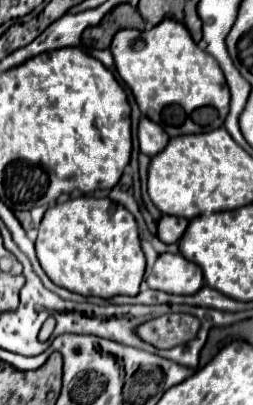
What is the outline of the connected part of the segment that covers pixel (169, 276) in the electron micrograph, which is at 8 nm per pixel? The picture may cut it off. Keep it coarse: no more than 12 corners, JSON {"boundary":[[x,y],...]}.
{"boundary":[[162,253],[150,289],[194,295],[204,277],[180,253]]}

